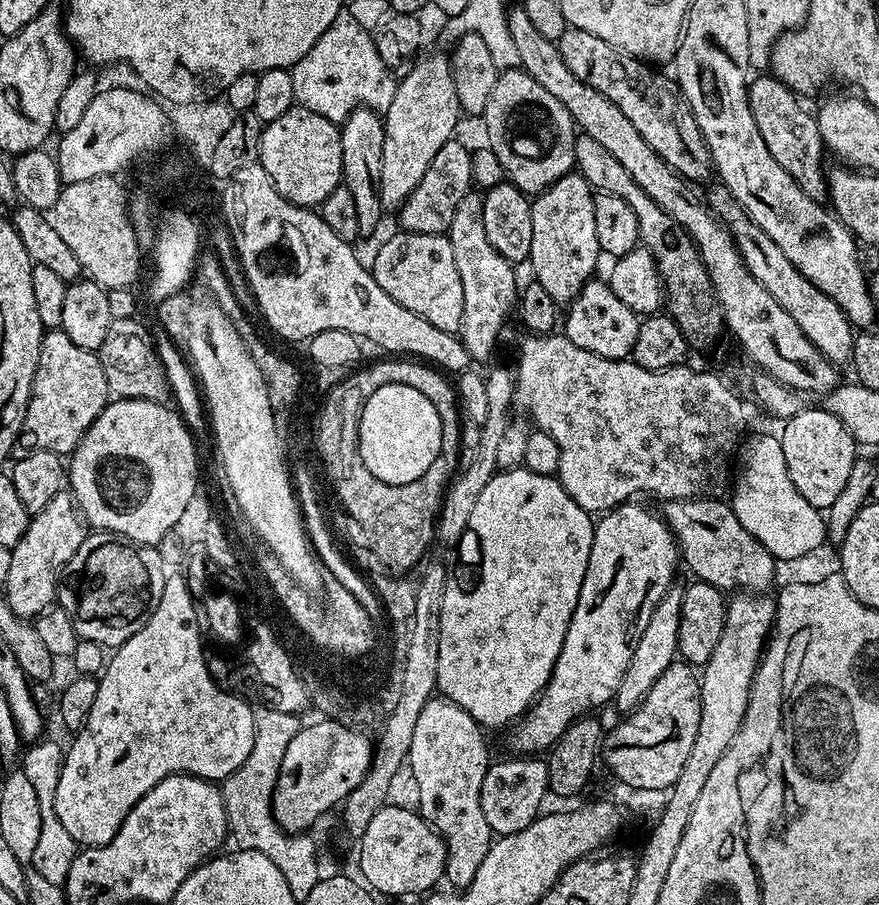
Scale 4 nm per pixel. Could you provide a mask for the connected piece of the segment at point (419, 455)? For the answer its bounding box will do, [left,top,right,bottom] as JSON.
[360,384,442,484]

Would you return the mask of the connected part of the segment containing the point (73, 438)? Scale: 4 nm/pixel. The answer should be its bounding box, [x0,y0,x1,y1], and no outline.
[19,331,109,457]

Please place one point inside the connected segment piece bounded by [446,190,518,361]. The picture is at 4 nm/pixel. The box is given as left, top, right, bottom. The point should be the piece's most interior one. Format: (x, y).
(489, 291)

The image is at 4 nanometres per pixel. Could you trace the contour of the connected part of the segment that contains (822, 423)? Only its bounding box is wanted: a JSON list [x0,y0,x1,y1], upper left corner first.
[779,406,858,510]

